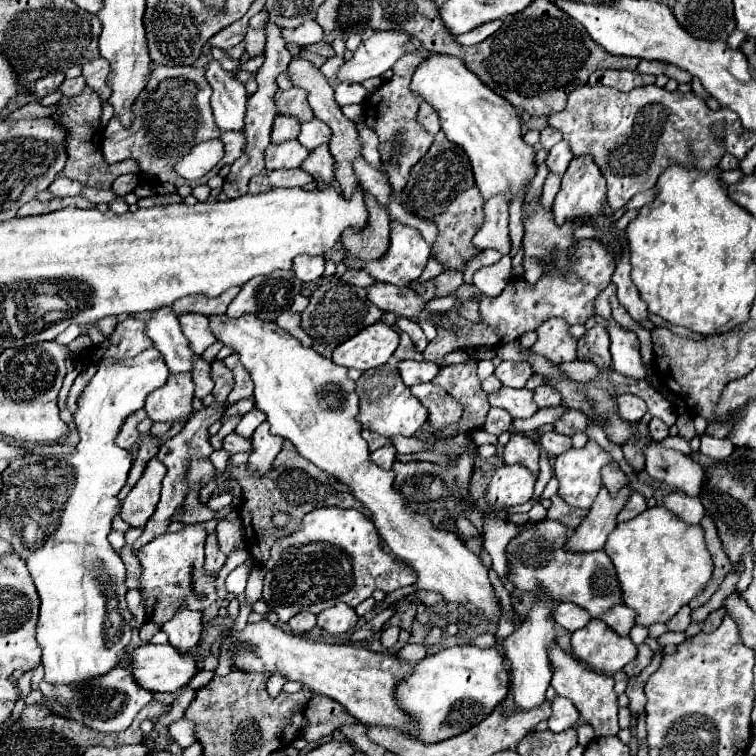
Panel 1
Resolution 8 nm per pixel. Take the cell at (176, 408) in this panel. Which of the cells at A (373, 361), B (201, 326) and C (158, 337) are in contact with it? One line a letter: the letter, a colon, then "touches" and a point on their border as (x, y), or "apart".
A: apart
B: apart
C: touches (181, 373)

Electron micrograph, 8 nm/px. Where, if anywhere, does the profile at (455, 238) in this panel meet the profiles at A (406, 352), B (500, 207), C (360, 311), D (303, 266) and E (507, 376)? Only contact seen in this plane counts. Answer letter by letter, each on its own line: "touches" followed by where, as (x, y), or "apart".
A: apart
B: touches (479, 228)
C: apart
D: apart
E: apart

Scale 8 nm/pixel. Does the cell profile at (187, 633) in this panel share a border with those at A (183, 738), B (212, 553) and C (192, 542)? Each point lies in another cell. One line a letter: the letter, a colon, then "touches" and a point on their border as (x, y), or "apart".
A: apart
B: apart
C: touches (178, 608)

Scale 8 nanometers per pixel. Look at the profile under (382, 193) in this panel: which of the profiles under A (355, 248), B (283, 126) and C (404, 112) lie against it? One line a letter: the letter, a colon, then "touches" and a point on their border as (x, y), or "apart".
A: touches (375, 198)
B: apart
C: touches (390, 183)

